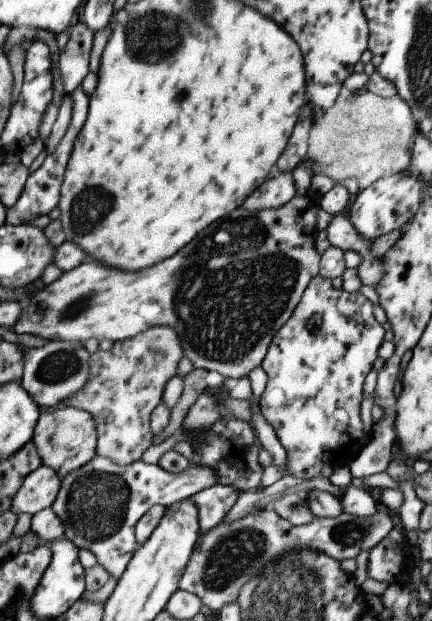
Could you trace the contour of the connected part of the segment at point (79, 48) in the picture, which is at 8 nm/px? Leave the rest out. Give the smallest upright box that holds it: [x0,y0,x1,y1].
[59,22,94,95]

